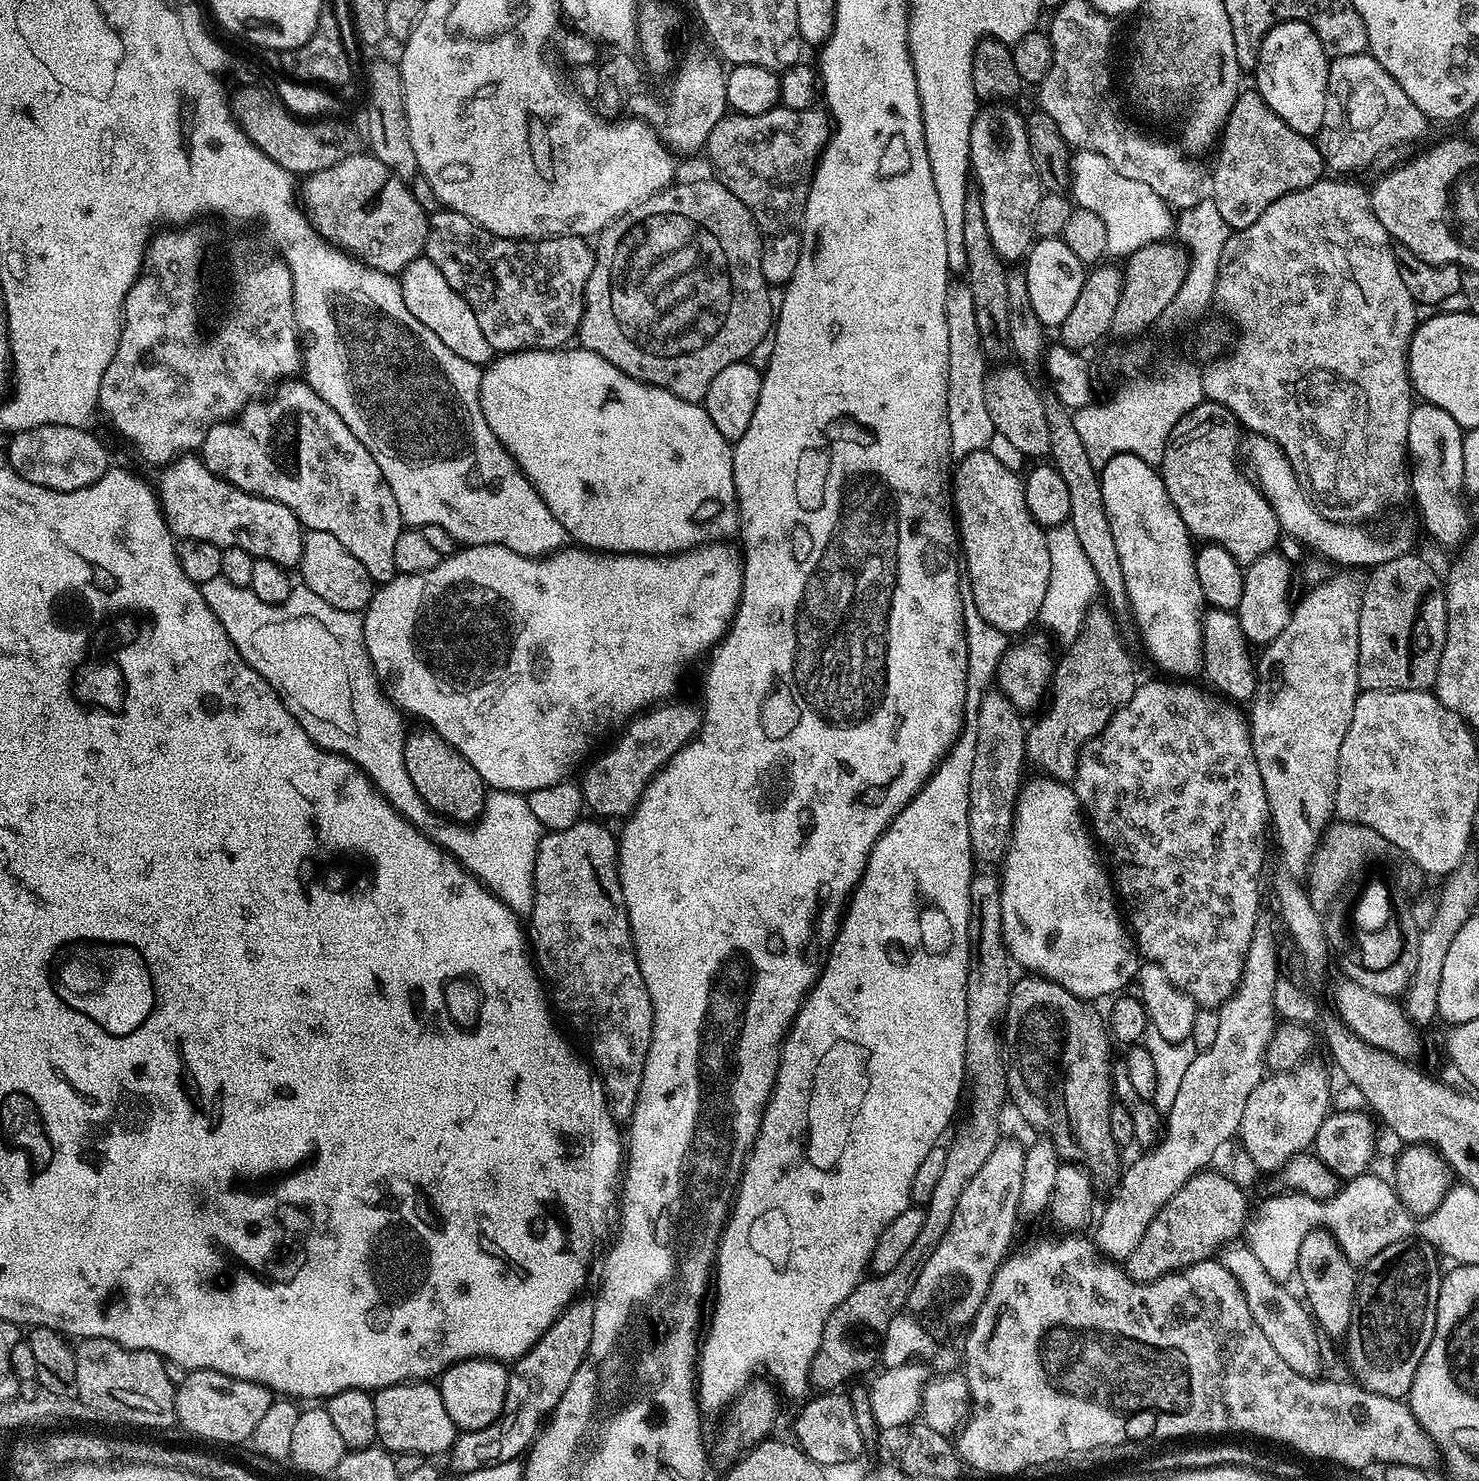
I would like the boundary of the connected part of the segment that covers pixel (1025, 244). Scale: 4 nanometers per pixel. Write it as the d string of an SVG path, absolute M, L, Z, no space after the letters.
M988 102L977 111L972 129L970 130L970 168L974 173L975 183L978 185L982 196L982 206L986 210L986 226L990 229L990 238L994 241L994 248L998 250L998 254L1006 262L1023 261L1028 255L1028 249L1034 243L1034 233L1032 230L1032 219L1034 218L1034 206L1038 206L1042 195L1042 185L1040 183L1040 175L1036 172L1036 160L1032 156L1032 144L1028 141L1028 122L1025 113L1019 112L1016 108L1011 108L1013 105L1008 102Z

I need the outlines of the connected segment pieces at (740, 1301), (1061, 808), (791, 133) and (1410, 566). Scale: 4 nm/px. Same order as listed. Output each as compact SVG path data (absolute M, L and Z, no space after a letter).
M972 722L965 723L960 737L956 739L956 743L952 745L951 751L944 757L936 771L932 773L931 779L921 788L918 795L893 818L891 826L878 838L878 842L872 848L872 853L868 856L868 865L864 867L864 876L860 880L860 883L856 885L856 890L852 893L848 901L847 909L842 917L842 923L839 930L836 931L836 941L832 943L832 948L828 951L828 958L824 962L824 968L820 972L820 977L816 979L816 984L812 987L812 991L804 997L804 1005L802 1005L800 1012L796 1015L796 1021L792 1024L792 1030L784 1037L784 1047L780 1050L780 1065L778 1066L778 1074L776 1075L776 1084L772 1087L768 1105L764 1107L764 1117L760 1123L760 1133L756 1135L752 1153L748 1155L748 1160L744 1164L744 1172L740 1176L740 1186L736 1189L736 1199L732 1205L728 1222L724 1225L724 1233L720 1236L720 1248L716 1251L716 1263L714 1265L714 1296L716 1292L716 1309L712 1312L712 1325L710 1325L709 1328L707 1325L706 1335L703 1337L702 1343L698 1348L698 1403L705 1413L716 1411L719 1413L721 1408L725 1407L733 1399L735 1393L750 1382L750 1377L753 1375L753 1373L751 1374L752 1370L760 1364L765 1364L765 1366L780 1379L781 1384L788 1390L790 1395L800 1396L804 1391L809 1391L812 1359L814 1358L814 1354L818 1354L818 1346L822 1342L822 1330L824 1329L826 1318L854 1291L855 1288L857 1288L857 1286L859 1286L861 1280L865 1279L866 1273L869 1271L872 1263L874 1246L878 1242L882 1230L886 1230L886 1226L890 1226L890 1222L894 1222L894 1218L898 1218L898 1214L902 1214L902 1210L906 1210L912 1204L914 1173L918 1171L918 1166L922 1166L922 1158L926 1158L926 1154L930 1154L932 1147L938 1143L940 1135L942 1135L944 1131L946 1131L945 1133L949 1131L950 1125L957 1115L956 1103L958 1103L959 1100L961 1103L962 1093L966 1088L964 1059L966 1058L968 915L970 914L970 882L974 875L974 861L972 858L972 851L970 850L970 830L968 829L968 807L970 806L970 770L974 766L975 745L976 725Z
M1051 778L1042 779L1044 780L1032 780L1029 784L1027 781L1020 789L1020 797L1016 800L1016 814L1012 817L1012 838L1008 841L1008 853L1004 855L1004 863L1002 865L1004 873L999 873L998 876L1000 901L1002 902L1001 934L1004 935L1004 945L1008 948L1009 957L1015 963L1017 960L1025 968L1023 970L1025 973L1035 974L1043 979L1051 980L1053 984L1062 986L1067 992L1079 996L1082 1000L1096 1002L1099 996L1112 998L1117 994L1123 993L1127 985L1137 979L1142 960L1137 953L1133 937L1130 935L1121 913L1120 916L1116 913L1118 900L1114 895L1114 884L1106 871L1105 865L1102 863L1101 853L1098 851L1089 829L1086 827L1086 820L1082 815L1076 792L1072 789L1071 783Z
M777 106L766 114L726 114L708 135L706 153L716 171L715 179L747 206L760 227L764 246L762 274L770 286L786 286L794 278L794 270L798 270L801 238L798 225L804 201L812 173L834 131L829 113L816 111L815 107L790 110Z
M1411 550L1405 551L1399 556L1390 558L1386 562L1375 565L1367 573L1366 579L1364 580L1364 593L1362 594L1362 610L1358 614L1358 682L1360 683L1360 688L1366 692L1391 692L1394 688L1403 688L1405 687L1405 682L1407 678L1408 670L1408 654L1409 648L1411 646L1411 630L1414 626L1415 618L1418 613L1421 611L1420 608L1420 599L1428 592L1428 584L1432 584L1436 580L1436 572L1423 560L1420 556L1415 556Z

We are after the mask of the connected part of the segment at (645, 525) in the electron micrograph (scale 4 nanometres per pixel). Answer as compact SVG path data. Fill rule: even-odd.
M565 346L562 348L535 348L529 352L506 352L497 355L480 373L480 405L482 406L482 414L486 418L486 422L490 426L490 430L494 430L494 434L498 438L498 442L504 449L510 453L516 460L516 464L524 471L524 476L534 486L534 490L542 498L542 502L546 502L546 506L550 510L550 514L554 514L554 518L558 518L558 522L562 522L565 533L569 537L572 536L577 545L590 548L598 552L630 552L641 556L671 556L678 552L685 552L691 548L699 548L702 544L714 544L717 542L727 541L729 538L737 535L740 526L740 509L736 507L736 487L734 486L734 474L732 473L732 449L733 445L726 439L722 438L718 426L714 426L714 422L710 422L710 414L706 414L703 403L691 404L682 398L678 398L674 394L670 394L665 388L659 388L653 384L643 384L641 380L630 378L630 374L622 374L622 370L618 370L618 366L614 366L610 362L606 362L606 358L599 356L597 352L591 348L583 346Z

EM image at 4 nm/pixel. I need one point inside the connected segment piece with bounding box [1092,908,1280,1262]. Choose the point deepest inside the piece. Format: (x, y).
(1207, 1111)

